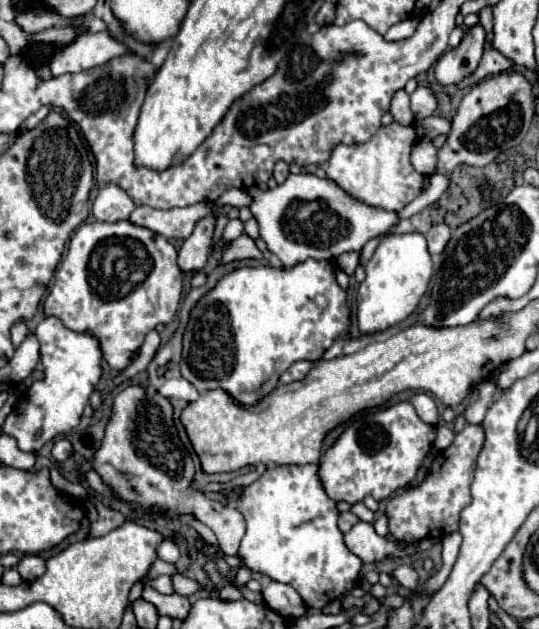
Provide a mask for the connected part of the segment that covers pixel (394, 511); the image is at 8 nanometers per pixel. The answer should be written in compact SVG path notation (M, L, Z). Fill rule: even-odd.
M467 423L463 431L455 435L455 441L447 449L437 453L421 485L405 489L403 493L391 497L385 513L389 517L389 531L397 541L411 543L425 537L443 537L453 531L459 531L459 513L463 511L463 507L471 503L469 485L473 481L475 473L473 467L477 463L483 443L485 443L483 425Z

